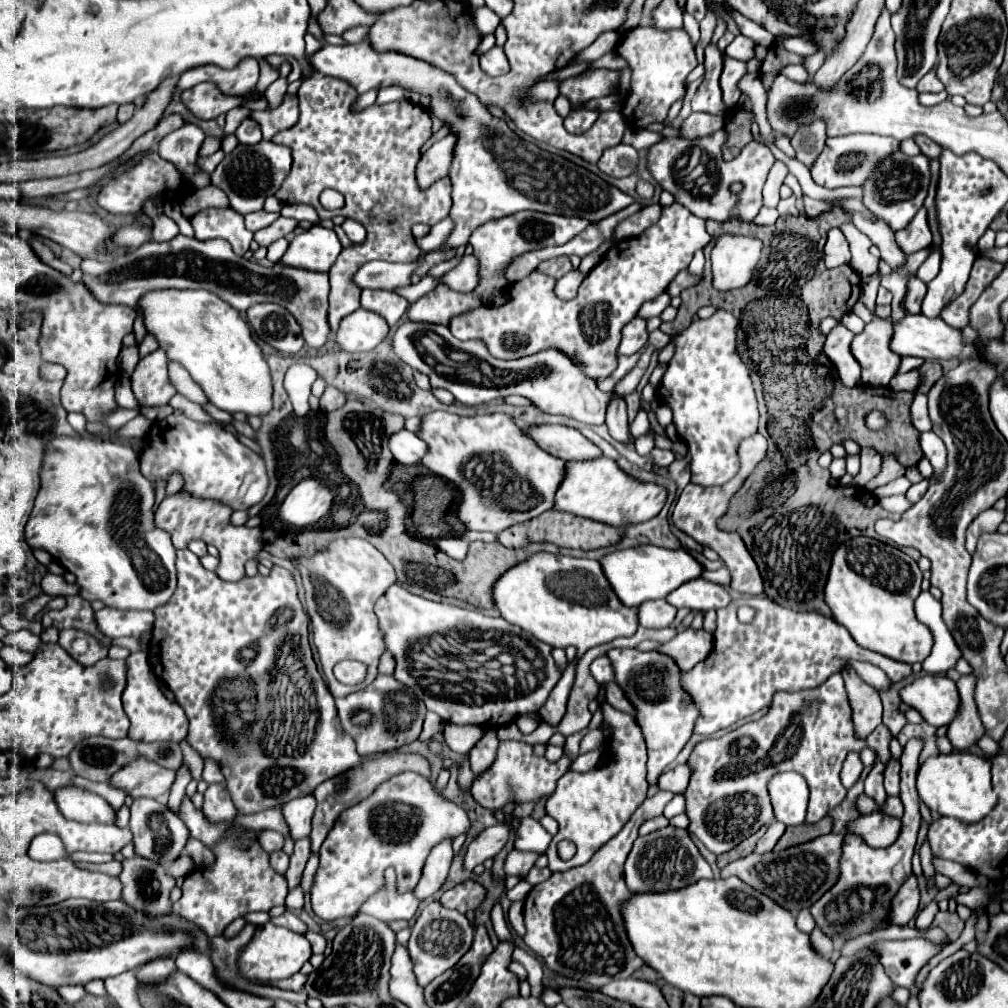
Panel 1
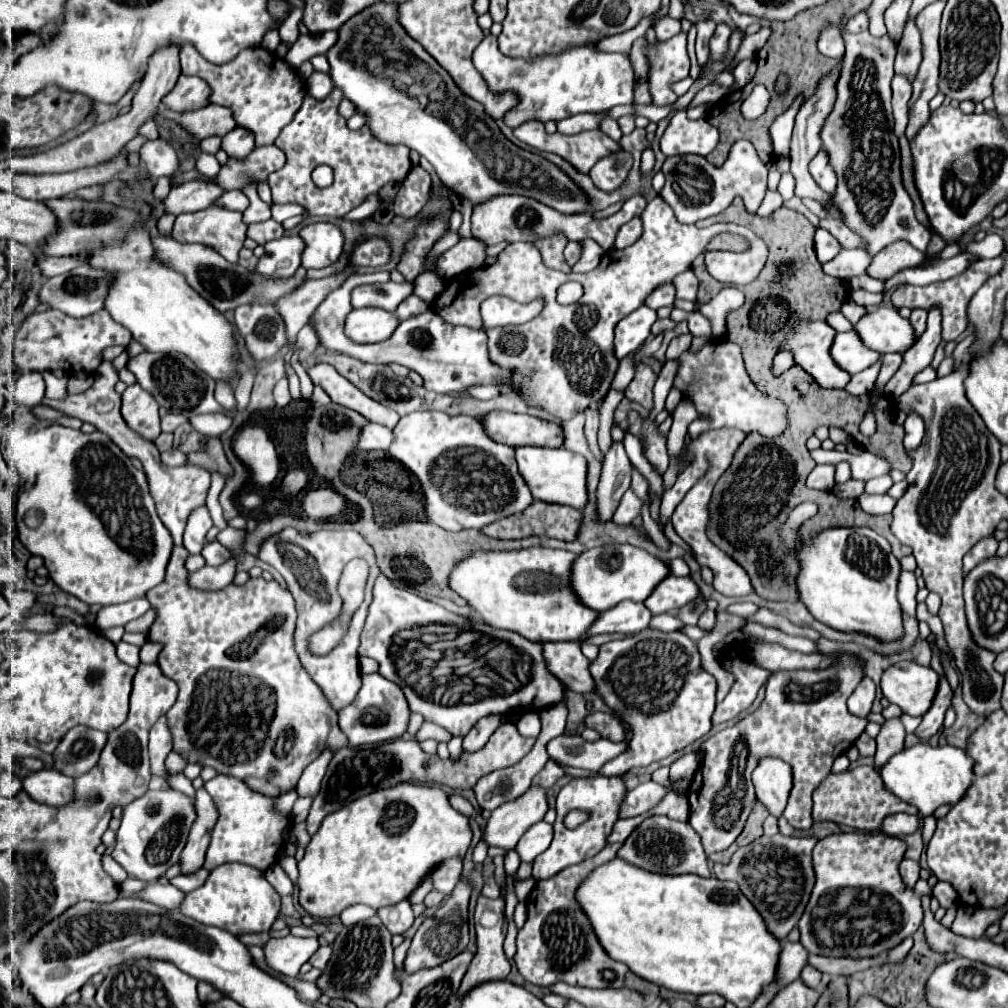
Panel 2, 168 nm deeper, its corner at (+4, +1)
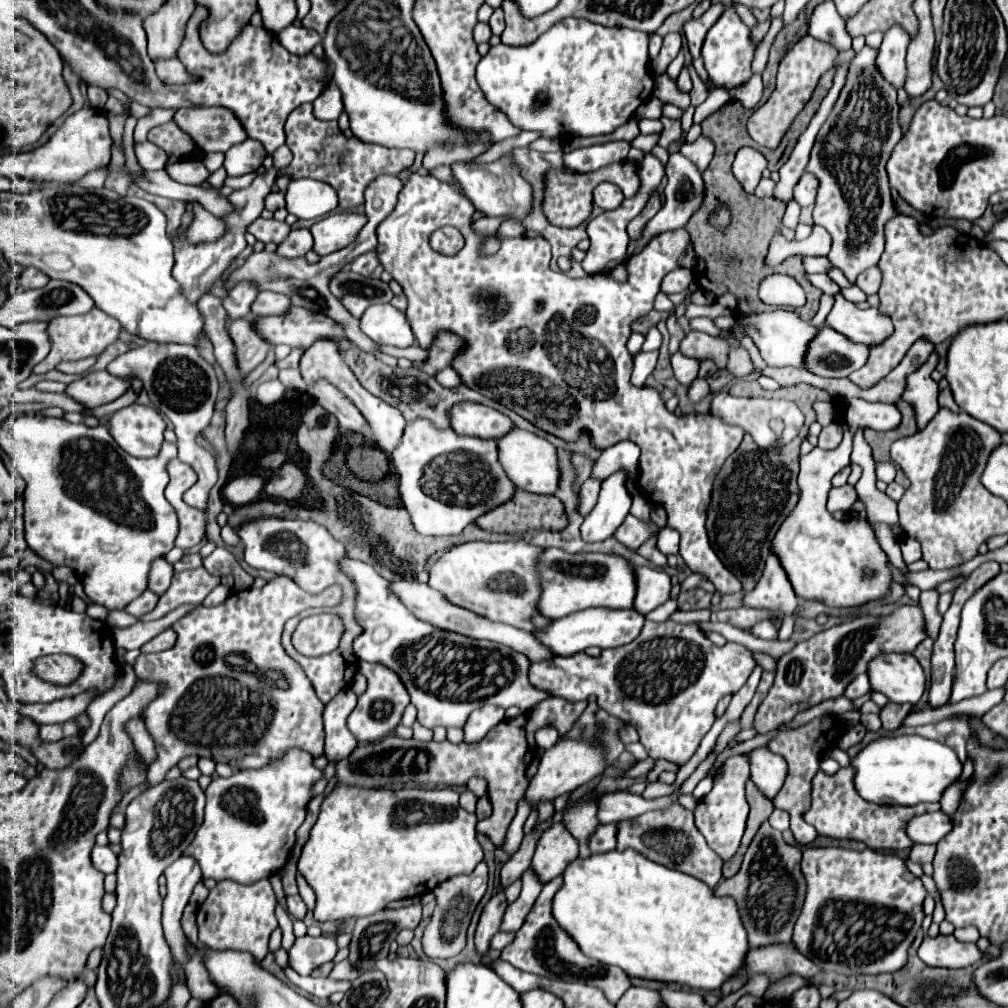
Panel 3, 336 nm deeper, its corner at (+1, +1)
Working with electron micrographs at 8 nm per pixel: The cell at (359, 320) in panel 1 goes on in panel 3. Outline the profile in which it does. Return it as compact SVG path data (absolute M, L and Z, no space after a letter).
M372 305L360 319L360 329L380 345L410 347L416 343L404 313L392 305Z

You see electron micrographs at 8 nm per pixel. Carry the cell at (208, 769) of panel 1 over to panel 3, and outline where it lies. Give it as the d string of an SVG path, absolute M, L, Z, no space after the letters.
M290 749L280 761L258 771L236 771L228 779L214 779L206 789L204 823L186 849L186 855L192 855L198 861L204 877L212 877L216 881L234 879L238 883L254 883L278 873L288 861L298 827L304 823L306 805L310 801L310 787L320 777L322 771L312 765L310 753L302 749Z

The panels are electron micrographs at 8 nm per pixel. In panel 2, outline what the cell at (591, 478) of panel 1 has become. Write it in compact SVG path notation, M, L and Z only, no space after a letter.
M515 447L515 459L519 465L519 473L525 479L527 487L531 489L531 495L535 499L547 501L547 503L559 503L559 505L571 505L575 509L583 509L587 501L585 493L585 477L587 477L587 461L585 457L567 451L563 447L549 449L549 447Z

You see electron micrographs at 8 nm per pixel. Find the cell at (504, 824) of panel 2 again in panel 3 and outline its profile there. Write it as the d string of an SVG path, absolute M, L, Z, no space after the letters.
M574 739L574 741L560 741L558 745L550 747L542 759L536 775L530 779L528 789L524 793L524 799L530 801L532 809L538 809L542 801L554 801L556 797L574 791L576 787L588 783L592 777L602 775L606 763L602 759L602 747L586 743L584 739Z

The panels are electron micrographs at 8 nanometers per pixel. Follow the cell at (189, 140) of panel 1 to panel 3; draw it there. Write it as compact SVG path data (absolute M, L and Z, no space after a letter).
M146 141L146 143L140 143L140 145L134 145L134 151L136 151L138 163L140 163L142 169L150 169L150 171L164 169L168 155L162 149L158 149L158 145Z

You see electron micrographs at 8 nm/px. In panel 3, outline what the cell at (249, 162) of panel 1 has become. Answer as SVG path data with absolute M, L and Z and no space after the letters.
M282 145L272 153L272 159L274 159L274 167L286 167L292 161L292 153L286 145Z

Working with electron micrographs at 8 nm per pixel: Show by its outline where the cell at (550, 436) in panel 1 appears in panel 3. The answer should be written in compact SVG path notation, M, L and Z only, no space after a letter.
M458 403L450 415L452 427L460 435L474 435L498 441L498 437L504 437L514 427L510 417L478 403Z

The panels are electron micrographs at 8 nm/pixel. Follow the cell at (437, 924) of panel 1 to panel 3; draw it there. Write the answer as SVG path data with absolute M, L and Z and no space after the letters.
M482 861L470 875L458 875L452 877L450 881L440 883L434 893L436 893L436 909L430 919L430 923L424 929L422 935L422 951L430 959L446 959L458 955L466 947L466 929L470 925L472 913L482 899L484 891L488 885L488 867Z

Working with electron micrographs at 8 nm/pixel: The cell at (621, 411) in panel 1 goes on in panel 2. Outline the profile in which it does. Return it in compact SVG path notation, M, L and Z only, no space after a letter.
M613 443L603 459L603 471L597 485L597 519L601 523L613 519L623 493L631 485L631 471L633 465L623 449L623 443Z

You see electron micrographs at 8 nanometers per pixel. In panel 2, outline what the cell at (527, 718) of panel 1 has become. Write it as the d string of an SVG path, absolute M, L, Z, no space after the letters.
M537 711L525 713L525 715L519 719L517 729L519 729L519 733L525 735L525 737L537 737L539 731L541 731L541 719L539 719L539 713L537 713Z

